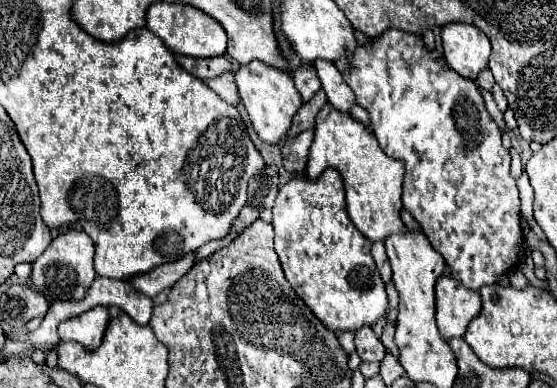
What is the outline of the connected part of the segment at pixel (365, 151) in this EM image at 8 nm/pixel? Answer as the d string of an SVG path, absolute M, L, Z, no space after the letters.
M327 104L325 108L321 108L321 112L317 114L315 120L315 138L309 150L309 158L307 158L307 178L309 180L317 180L321 176L323 170L333 168L341 174L343 184L345 184L345 200L347 200L347 214L353 220L353 224L357 226L357 230L367 236L371 242L375 240L385 240L389 234L401 232L405 230L399 212L401 212L401 184L403 184L403 164L389 158L381 148L377 138L359 122L355 122L351 116L337 112L331 104Z

